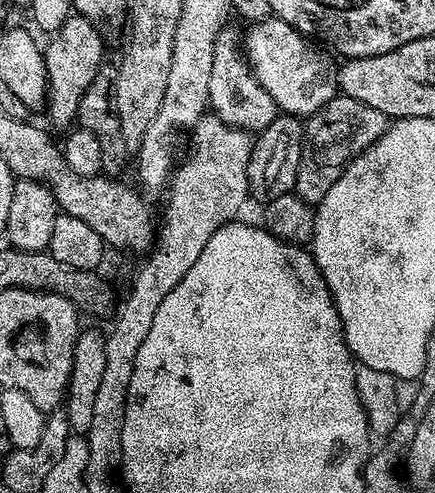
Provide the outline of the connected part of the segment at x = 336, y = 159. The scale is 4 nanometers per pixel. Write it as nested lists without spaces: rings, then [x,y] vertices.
[[[343,95],[333,97],[319,109],[304,125],[303,153],[294,190],[298,197],[311,205],[320,203],[353,156],[372,146],[390,124],[389,118],[380,111]]]

